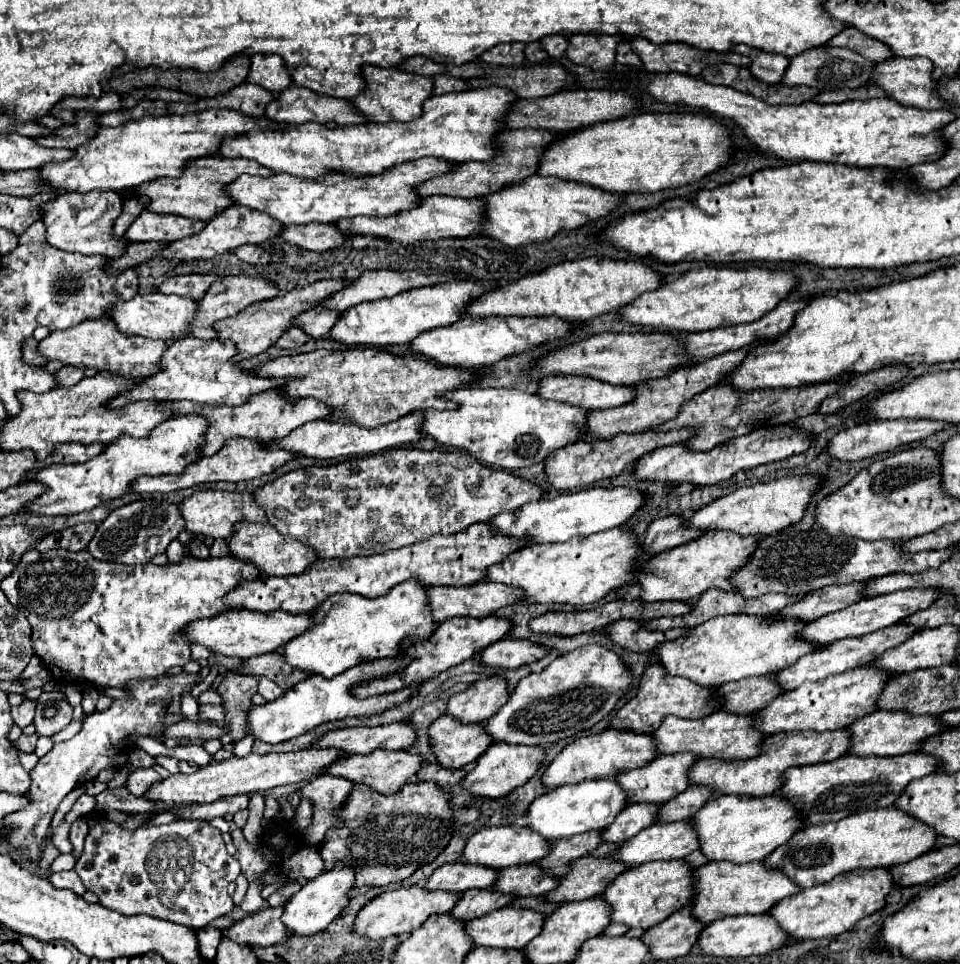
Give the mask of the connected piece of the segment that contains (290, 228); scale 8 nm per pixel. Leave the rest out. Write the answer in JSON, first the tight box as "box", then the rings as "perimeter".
{"box":[279,223,345,251],"perimeter":[[[309,223],[306,225],[285,225],[279,233],[283,241],[297,245],[307,251],[327,251],[341,247],[345,235],[341,235],[335,224]]]}

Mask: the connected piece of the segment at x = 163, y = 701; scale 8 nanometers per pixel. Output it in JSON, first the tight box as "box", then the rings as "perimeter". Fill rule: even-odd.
{"box":[3,673,199,863],"perimeter":[[[179,673],[173,677],[163,675],[151,681],[131,681],[131,685],[127,685],[131,697],[113,701],[113,705],[103,713],[95,711],[91,715],[85,715],[83,727],[75,737],[53,745],[53,749],[47,755],[43,755],[31,771],[27,807],[3,819],[3,839],[15,849],[17,857],[27,859],[29,863],[37,861],[39,845],[47,837],[53,813],[57,811],[59,803],[69,795],[69,791],[77,787],[77,783],[81,785],[87,779],[95,779],[101,769],[111,769],[115,765],[121,767],[127,763],[127,755],[131,751],[131,745],[125,739],[127,735],[137,733],[159,739],[167,725],[181,721],[181,693],[193,687],[195,683],[199,683],[199,677],[187,673]]]}

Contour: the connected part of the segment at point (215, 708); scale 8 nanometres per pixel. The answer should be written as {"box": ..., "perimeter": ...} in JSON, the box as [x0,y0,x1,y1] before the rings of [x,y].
{"box":[199,705,223,721],"perimeter":[[[199,705],[199,721],[207,721],[207,719],[223,719],[223,709],[221,705]]]}

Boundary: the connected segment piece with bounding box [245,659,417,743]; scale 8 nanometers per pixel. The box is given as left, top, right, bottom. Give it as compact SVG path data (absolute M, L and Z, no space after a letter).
M379 659L379 661L359 663L359 665L343 671L343 673L339 673L333 679L313 675L313 677L297 683L289 691L285 691L285 695L281 695L275 701L267 701L265 705L251 705L251 709L245 715L245 719L247 719L247 735L251 735L255 741L263 741L263 743L283 743L283 741L299 737L299 735L307 733L309 729L313 729L313 727L317 727L321 723L333 721L333 719L375 715L375 713L381 713L385 709L391 709L393 705L407 701L411 697L411 693L417 689L417 685L411 685L411 687L395 691L395 693L369 697L369 699L363 699L363 701L351 695L351 685L367 681L367 679L391 675L397 669L403 669L405 665L407 665L407 659Z

